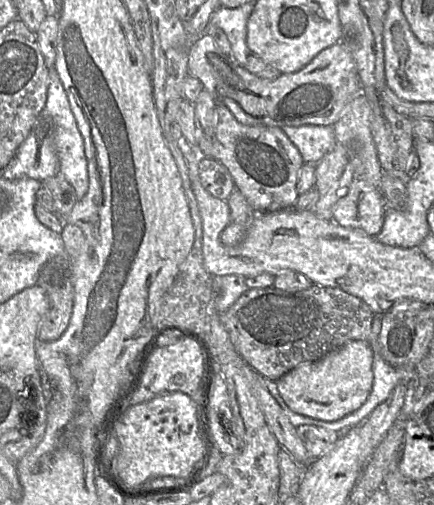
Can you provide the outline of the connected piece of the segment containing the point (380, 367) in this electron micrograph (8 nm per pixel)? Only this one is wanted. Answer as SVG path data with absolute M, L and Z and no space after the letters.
M375 315L372 321L372 328L371 328L371 336L370 336L370 343L373 349L374 353L374 362L373 362L373 386L372 390L370 392L370 395L368 396L367 400L364 402L364 404L358 408L356 411L346 415L345 417L335 420L335 421L324 421L319 420L315 418L311 418L305 415L298 414L294 412L285 402L283 397L281 396L277 381L273 381L271 379L264 377L265 385L268 389L268 391L271 393L271 395L276 399L286 416L290 419L290 421L298 428L300 425L314 425L317 427L322 427L328 430L332 430L335 432L338 432L342 429L351 428L355 425L360 425L364 423L369 415L374 411L376 407L378 407L381 403L383 403L392 393L393 389L399 382L405 382L409 377L414 377L415 368L399 368L394 367L390 365L388 362L384 360L380 353L380 347L379 347L379 335L382 328L382 316L381 315Z

